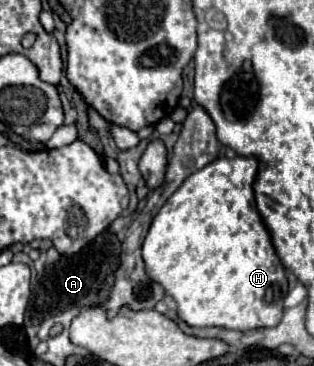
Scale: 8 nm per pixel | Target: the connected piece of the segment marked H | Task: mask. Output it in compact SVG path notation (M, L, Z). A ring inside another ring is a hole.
M257 156L217 158L205 168L193 172L177 192L163 204L143 242L143 260L151 280L163 284L175 298L179 318L189 326L221 326L231 330L253 330L277 326L287 296L285 268L271 242L271 234L257 212L253 184L259 172Z

